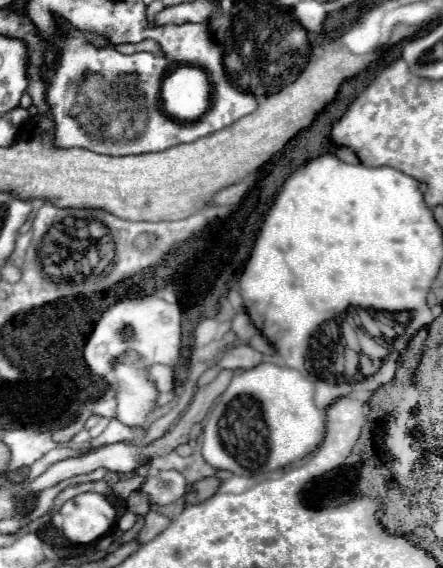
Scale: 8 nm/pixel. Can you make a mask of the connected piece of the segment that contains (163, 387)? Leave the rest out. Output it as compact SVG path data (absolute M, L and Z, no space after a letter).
M152 366L148 370L150 380L154 382L158 392L170 392L174 390L174 370L168 366Z

